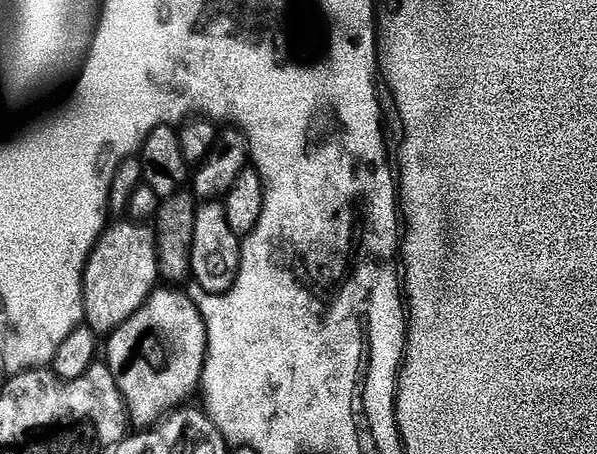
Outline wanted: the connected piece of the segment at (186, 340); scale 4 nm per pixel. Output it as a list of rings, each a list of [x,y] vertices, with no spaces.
[[[169,296],[169,312],[145,320],[143,338],[125,344],[117,336],[117,340],[107,340],[107,350],[107,363],[125,400],[128,419],[145,430],[181,408],[188,401],[185,399],[200,389],[207,350],[205,320],[197,308],[189,308],[189,304],[181,304],[181,300]]]

